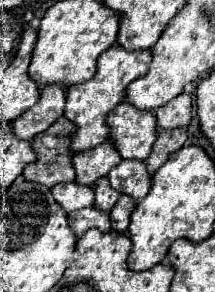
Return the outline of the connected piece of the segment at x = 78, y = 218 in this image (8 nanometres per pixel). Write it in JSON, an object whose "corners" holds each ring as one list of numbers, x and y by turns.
{"corners":[[89,206,89,208,81,208,81,210,75,210,73,214,69,214,69,226,73,228,75,236,81,238,85,234,85,230,89,230,89,228,99,228,103,232,109,232,111,218,109,218,109,212]]}

